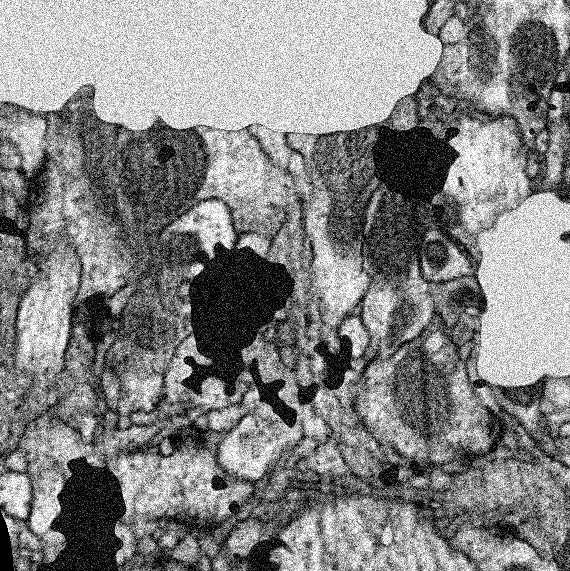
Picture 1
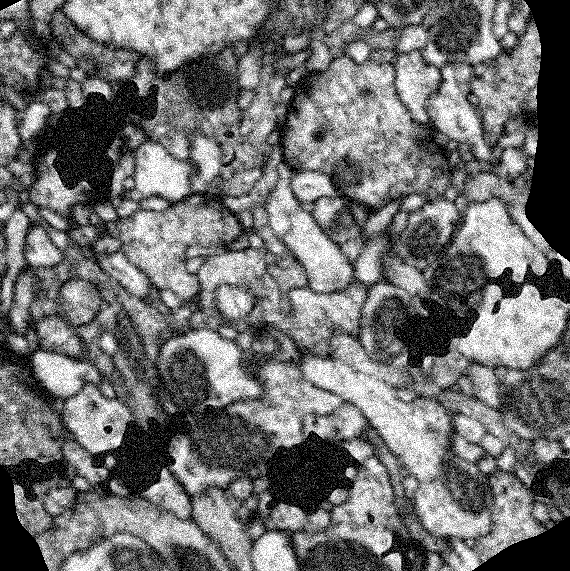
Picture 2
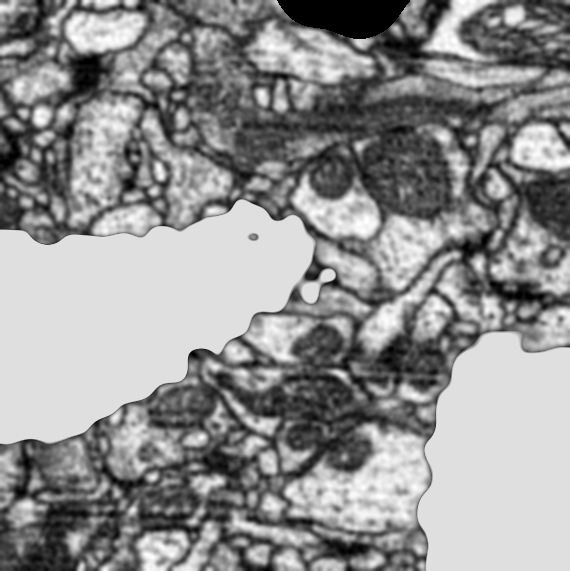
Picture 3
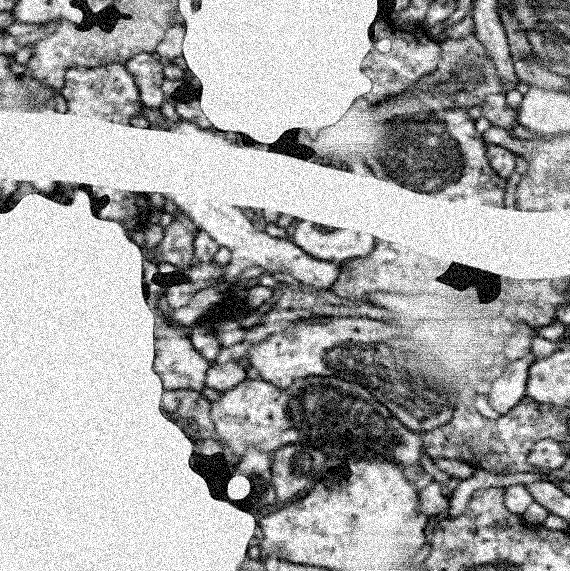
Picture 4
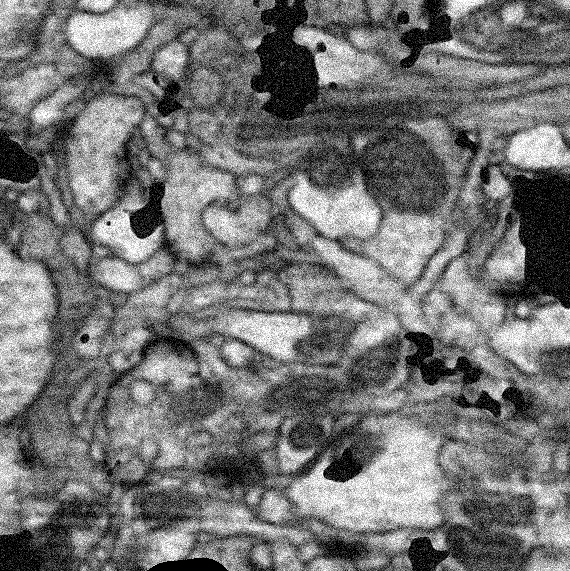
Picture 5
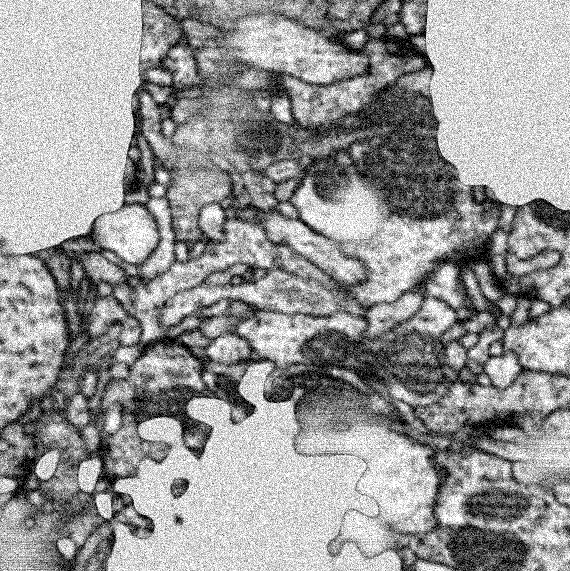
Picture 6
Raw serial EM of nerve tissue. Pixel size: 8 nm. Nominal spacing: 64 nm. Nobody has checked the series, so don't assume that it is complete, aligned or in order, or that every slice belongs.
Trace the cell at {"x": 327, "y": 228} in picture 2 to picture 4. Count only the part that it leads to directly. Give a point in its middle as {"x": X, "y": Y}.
{"x": 223, "y": 377}

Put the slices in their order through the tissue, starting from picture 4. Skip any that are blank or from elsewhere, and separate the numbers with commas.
4, 1, 6, 3, 5, 2

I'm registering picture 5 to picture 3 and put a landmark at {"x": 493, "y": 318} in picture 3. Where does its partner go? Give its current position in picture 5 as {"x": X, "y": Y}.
{"x": 493, "y": 317}

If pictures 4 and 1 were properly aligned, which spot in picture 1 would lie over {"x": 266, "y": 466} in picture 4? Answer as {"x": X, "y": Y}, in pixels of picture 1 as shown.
{"x": 441, "y": 287}

